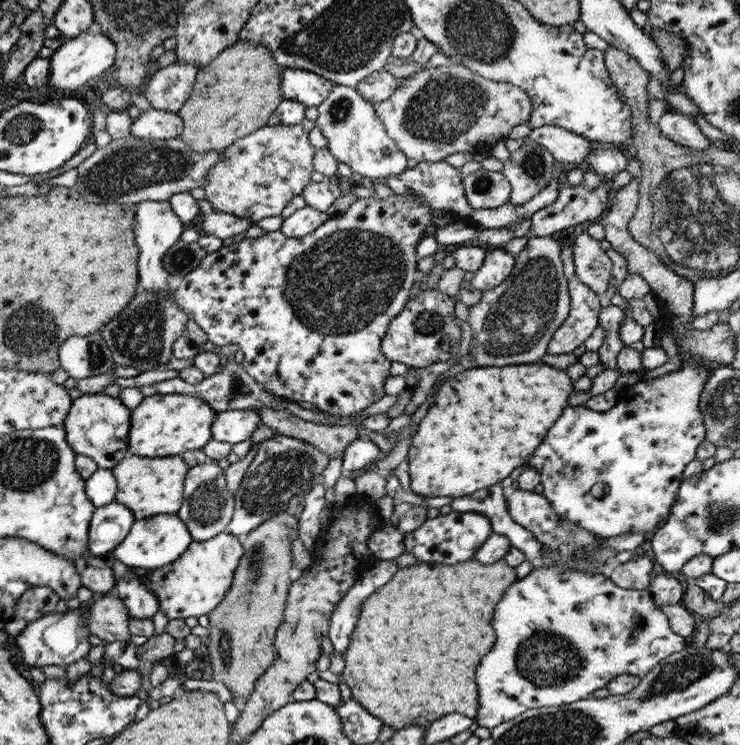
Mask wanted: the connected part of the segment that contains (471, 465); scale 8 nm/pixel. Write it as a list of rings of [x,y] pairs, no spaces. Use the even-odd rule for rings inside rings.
[[[543,362],[471,368],[447,379],[418,424],[412,450],[405,459],[409,464],[412,492],[424,497],[461,497],[508,478],[514,468],[530,460],[548,430],[569,407],[568,398],[573,391],[572,378],[564,369],[557,370]]]

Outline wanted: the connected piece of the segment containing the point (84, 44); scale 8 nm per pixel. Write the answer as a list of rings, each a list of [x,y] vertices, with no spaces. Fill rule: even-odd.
[[[91,29],[82,34],[64,41],[60,48],[54,50],[50,56],[50,76],[46,86],[64,90],[64,92],[76,91],[88,81],[103,76],[108,68],[112,68],[116,60],[116,47],[112,39],[97,29]]]

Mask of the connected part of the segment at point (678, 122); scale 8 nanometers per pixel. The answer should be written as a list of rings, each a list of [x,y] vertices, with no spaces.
[[[667,110],[660,118],[658,127],[662,130],[662,135],[672,140],[675,144],[700,150],[708,151],[712,146],[718,144],[704,136],[697,123],[687,118],[684,114],[678,114]]]

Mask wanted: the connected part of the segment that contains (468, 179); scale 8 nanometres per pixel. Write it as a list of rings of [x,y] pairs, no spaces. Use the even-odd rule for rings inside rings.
[[[478,170],[463,177],[468,203],[474,208],[496,208],[508,202],[511,185],[502,171]]]

